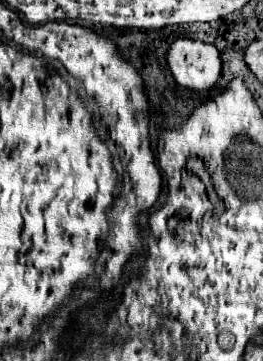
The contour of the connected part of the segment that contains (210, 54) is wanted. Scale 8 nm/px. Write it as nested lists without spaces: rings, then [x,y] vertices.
[[[179,38],[167,52],[167,62],[179,86],[207,94],[221,76],[221,54],[213,44]]]

